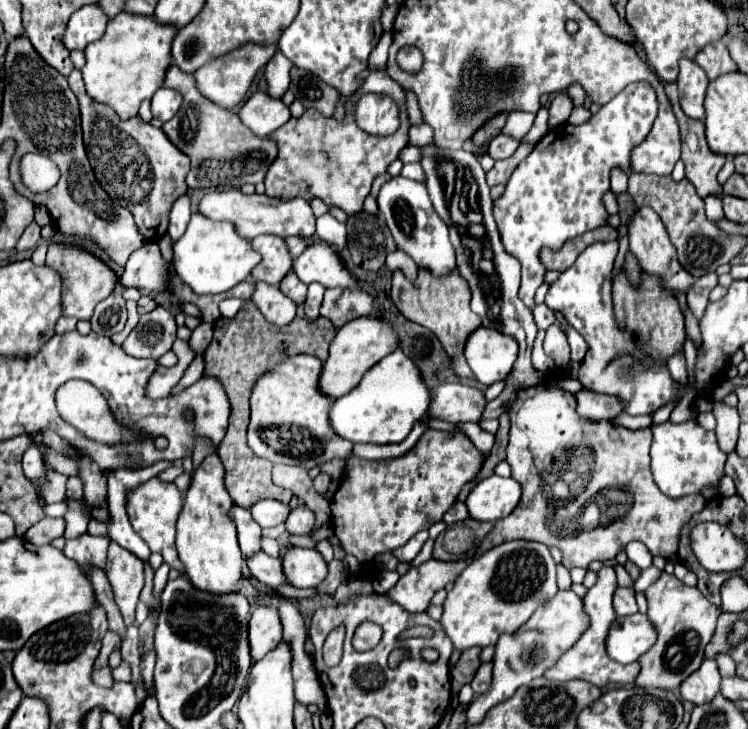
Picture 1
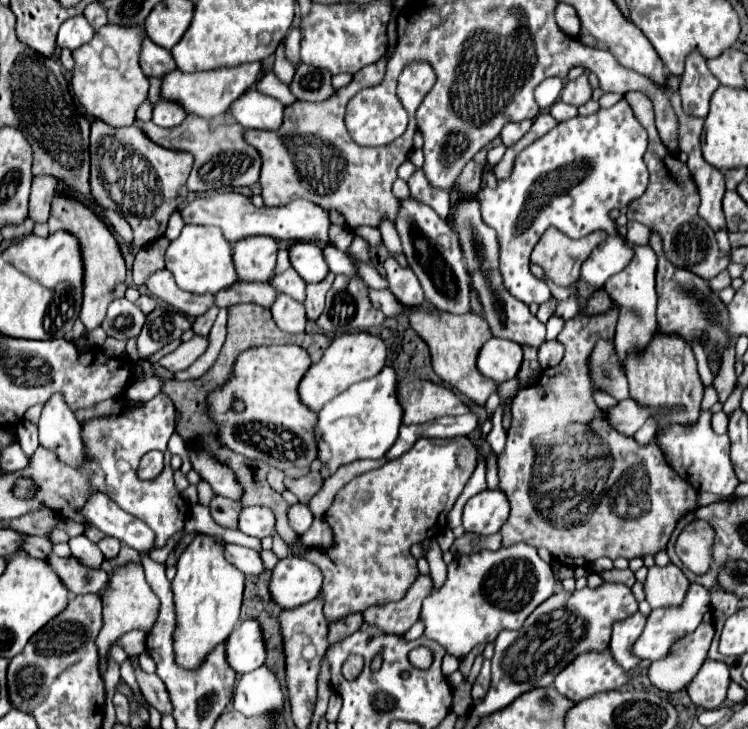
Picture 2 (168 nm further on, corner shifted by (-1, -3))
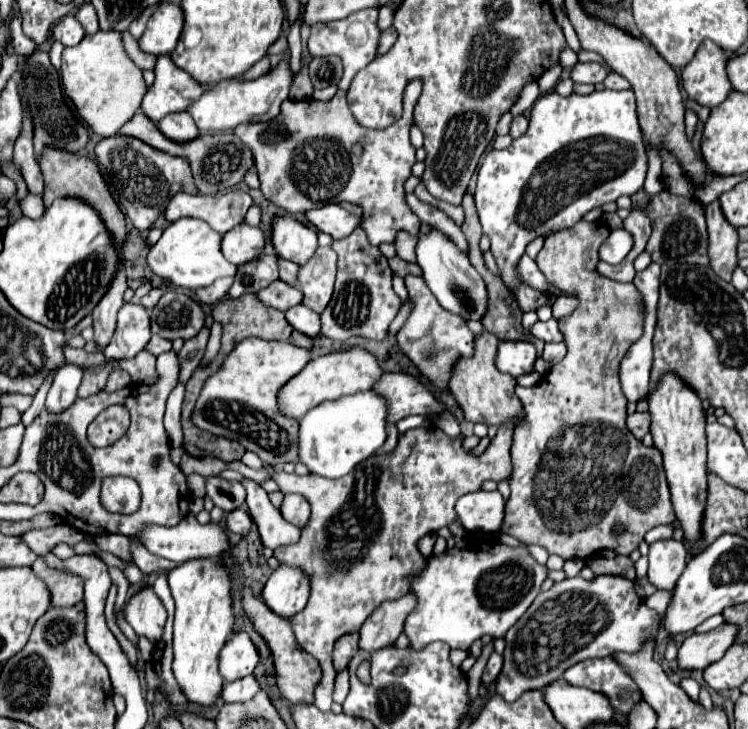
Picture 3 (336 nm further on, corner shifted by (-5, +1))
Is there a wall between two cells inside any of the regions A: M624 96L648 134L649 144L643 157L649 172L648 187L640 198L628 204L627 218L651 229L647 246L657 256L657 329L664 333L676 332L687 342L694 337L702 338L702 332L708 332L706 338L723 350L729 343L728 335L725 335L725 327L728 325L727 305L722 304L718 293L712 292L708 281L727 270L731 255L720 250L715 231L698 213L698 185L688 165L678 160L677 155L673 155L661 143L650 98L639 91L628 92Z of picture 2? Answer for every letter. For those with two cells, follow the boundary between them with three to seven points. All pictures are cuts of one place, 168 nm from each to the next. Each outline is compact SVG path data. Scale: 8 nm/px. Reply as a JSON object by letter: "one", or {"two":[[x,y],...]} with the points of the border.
{"A":{"two":[[651,230],[654,229],[659,234],[663,252],[673,263],[707,281]]}}

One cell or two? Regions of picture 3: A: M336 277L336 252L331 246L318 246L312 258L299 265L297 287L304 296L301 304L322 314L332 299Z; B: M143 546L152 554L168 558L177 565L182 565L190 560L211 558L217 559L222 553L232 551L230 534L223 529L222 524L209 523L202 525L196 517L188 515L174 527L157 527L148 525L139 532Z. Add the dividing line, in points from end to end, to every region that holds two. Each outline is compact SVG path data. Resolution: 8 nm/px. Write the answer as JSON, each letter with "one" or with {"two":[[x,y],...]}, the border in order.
{"A":"one","B":"one"}

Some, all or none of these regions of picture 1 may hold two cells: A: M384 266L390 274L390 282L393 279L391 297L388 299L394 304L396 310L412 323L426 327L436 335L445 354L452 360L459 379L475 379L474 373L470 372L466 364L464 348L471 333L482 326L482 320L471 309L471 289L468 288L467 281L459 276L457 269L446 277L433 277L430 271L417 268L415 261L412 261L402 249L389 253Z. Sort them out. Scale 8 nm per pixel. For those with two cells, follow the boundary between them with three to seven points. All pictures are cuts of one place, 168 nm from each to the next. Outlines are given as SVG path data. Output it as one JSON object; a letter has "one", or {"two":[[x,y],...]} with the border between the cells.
{"A":{"two":[[419,269],[415,279],[412,281],[406,278],[400,270],[395,270],[390,276]]}}

